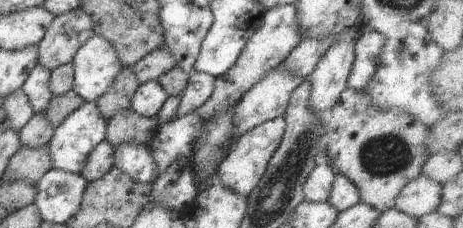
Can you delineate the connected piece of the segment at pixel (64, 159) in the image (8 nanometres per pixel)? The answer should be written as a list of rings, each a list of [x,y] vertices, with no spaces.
[[[86,101],[82,107],[75,109],[58,127],[54,129],[54,135],[50,140],[49,155],[52,159],[52,167],[68,173],[78,173],[86,165],[86,157],[101,141],[106,140],[107,120],[105,120],[98,105],[94,101]]]

